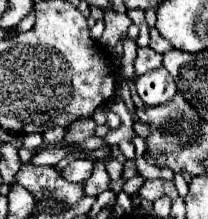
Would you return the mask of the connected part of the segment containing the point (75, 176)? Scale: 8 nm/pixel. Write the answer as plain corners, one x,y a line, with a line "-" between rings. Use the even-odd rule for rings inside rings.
74,160
72,164
68,164
60,176
68,182
86,182
88,176
92,174
92,166
94,162
88,162
88,160

